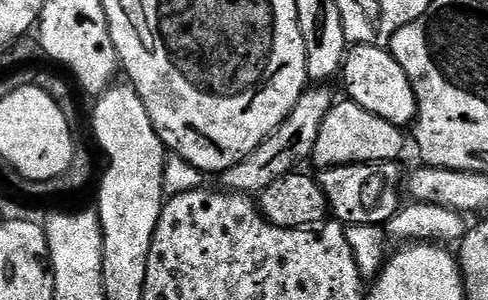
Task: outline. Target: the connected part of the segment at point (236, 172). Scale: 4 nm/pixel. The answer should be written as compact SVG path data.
M308 87L298 99L298 103L290 111L290 115L269 137L246 159L242 159L234 167L230 167L225 173L219 174L223 188L230 193L242 193L245 195L259 195L274 179L293 172L303 161L307 162L314 151L314 143L318 139L318 131L326 119L326 115L332 110L334 96L328 87Z

